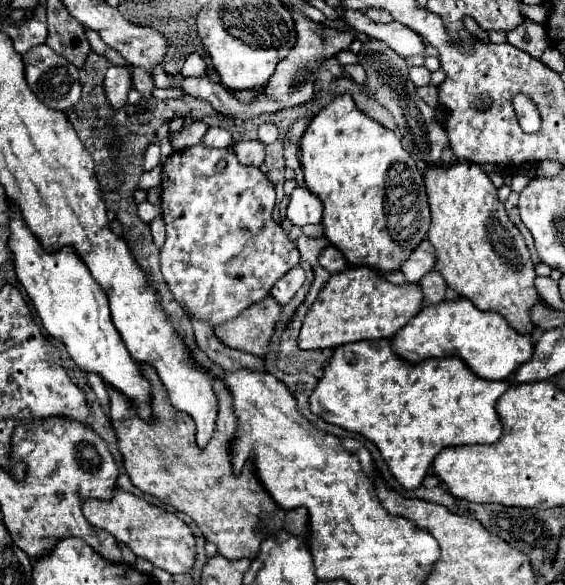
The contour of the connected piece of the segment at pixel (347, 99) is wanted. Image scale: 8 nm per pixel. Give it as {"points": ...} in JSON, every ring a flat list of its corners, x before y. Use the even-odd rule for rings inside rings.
{"points":[[349,93,335,97,311,119,301,139,301,165,307,189,311,189,311,193,323,201,325,237,331,241,331,245,345,253,351,265,367,265,383,273,395,271,399,269,401,261,409,257,409,249,417,247,417,243,425,239,425,231,429,229,429,205,417,165,403,149,397,135,365,115]]}

